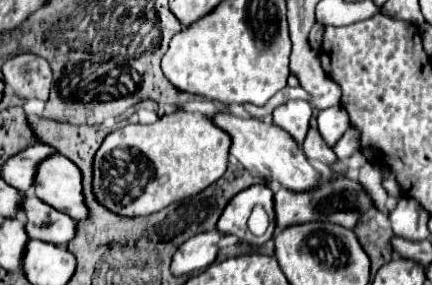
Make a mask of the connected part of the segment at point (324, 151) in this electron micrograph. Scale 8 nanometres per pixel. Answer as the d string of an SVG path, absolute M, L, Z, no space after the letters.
M309 129L307 133L307 139L303 143L303 151L307 153L309 159L315 159L315 161L321 161L325 165L333 165L337 161L335 153L331 151L331 147L327 147L327 143L323 143L323 137L319 135L317 129Z

